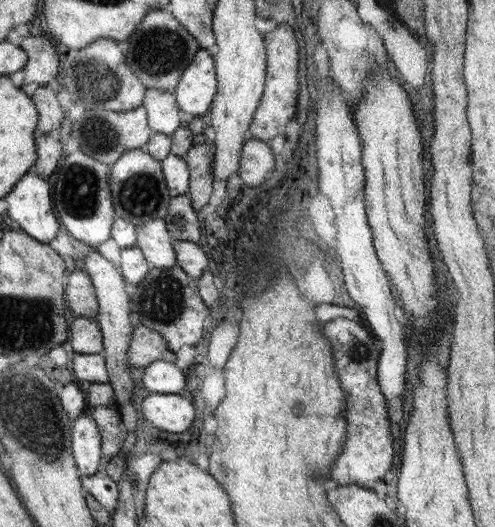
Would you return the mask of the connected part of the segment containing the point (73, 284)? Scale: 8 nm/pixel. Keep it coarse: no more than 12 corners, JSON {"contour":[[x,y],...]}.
{"contour":[[89,274],[66,278],[65,300],[78,317],[94,318],[98,300]]}

